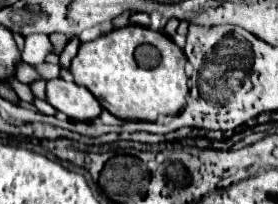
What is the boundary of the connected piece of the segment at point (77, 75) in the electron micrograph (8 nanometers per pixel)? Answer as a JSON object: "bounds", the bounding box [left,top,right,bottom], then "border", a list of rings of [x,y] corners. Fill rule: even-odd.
{"bounds":[69,25,189,121],"border":[[[127,25],[113,29],[93,41],[81,43],[79,53],[73,57],[69,71],[77,85],[87,87],[97,99],[103,99],[101,105],[119,119],[137,119],[137,121],[155,121],[157,115],[177,115],[189,93],[189,77],[185,73],[187,57],[183,49],[165,33],[153,31],[143,25]],[[147,45],[153,47],[147,47]],[[135,49],[137,57],[135,59]],[[149,49],[149,65],[143,67],[141,51]],[[155,49],[159,59],[153,55]]]}

